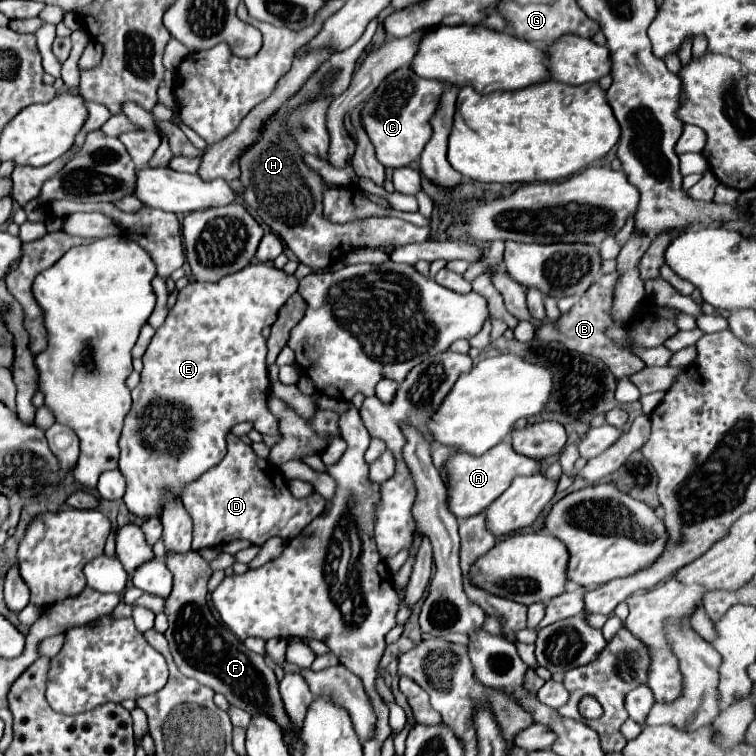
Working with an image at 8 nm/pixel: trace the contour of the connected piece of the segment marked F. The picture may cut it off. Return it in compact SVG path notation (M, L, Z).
M190 551L188 555L168 555L166 557L166 565L174 575L174 587L172 587L172 593L168 595L166 607L164 607L164 613L168 617L168 625L170 625L164 635L170 643L170 653L176 661L176 665L178 665L180 673L200 681L200 685L208 685L214 693L222 693L230 701L230 705L240 707L240 709L248 711L250 715L268 715L268 717L272 717L280 725L280 729L290 737L290 747L294 751L304 751L304 743L300 739L300 729L296 729L292 723L288 723L288 713L284 711L284 701L280 697L278 679L274 675L272 665L266 665L266 659L262 655L258 655L258 653L252 655L252 651L246 649L244 643L240 639L236 639L230 633L228 627L222 627L214 619L210 609L206 607L206 595L208 595L206 583L210 579L212 571L208 569L208 573L200 573L200 577L196 577L196 573L194 573L194 557L196 555L198 555L196 551Z

